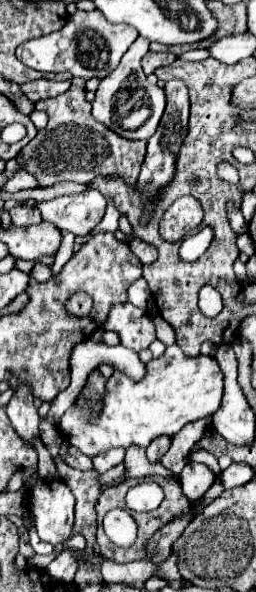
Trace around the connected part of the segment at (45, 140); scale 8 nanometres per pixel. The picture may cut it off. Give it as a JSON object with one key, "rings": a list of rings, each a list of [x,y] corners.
{"rings":[[[71,86],[67,92],[47,98],[43,102],[35,102],[35,110],[43,110],[49,116],[49,122],[37,136],[19,152],[19,162],[23,162],[23,170],[35,176],[41,188],[53,186],[63,180],[89,184],[95,176],[117,174],[125,180],[127,186],[135,188],[137,176],[145,158],[143,140],[125,140],[111,132],[101,122],[93,120],[91,104],[85,100],[85,90]]]}

